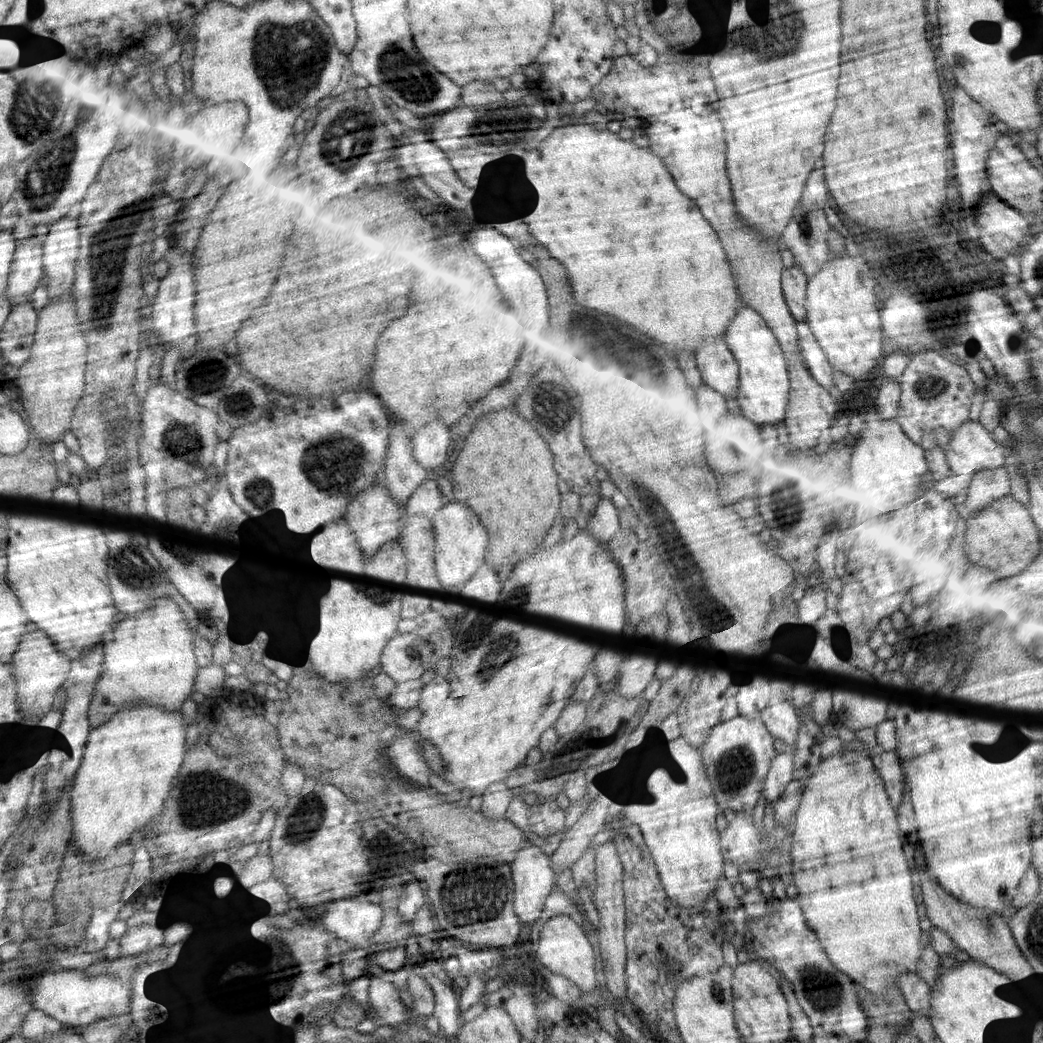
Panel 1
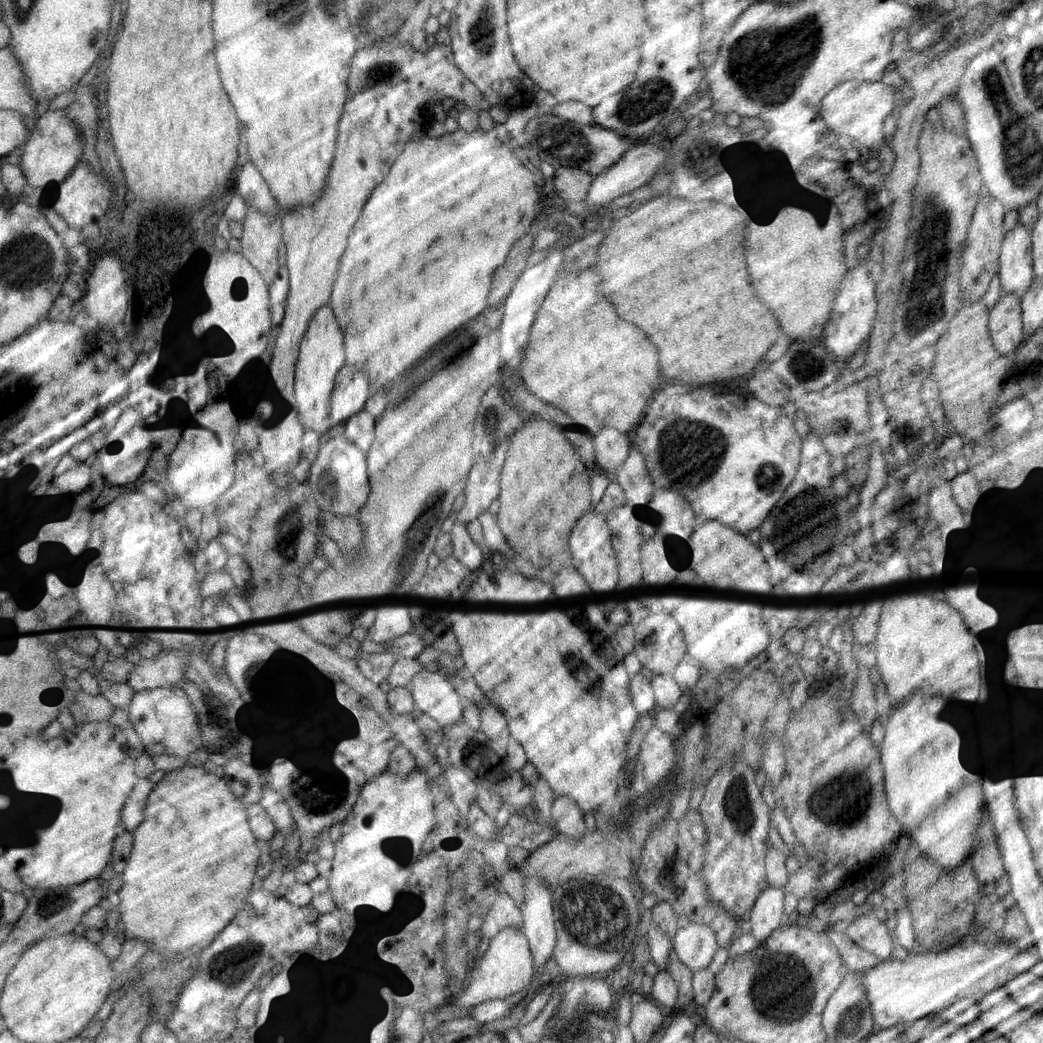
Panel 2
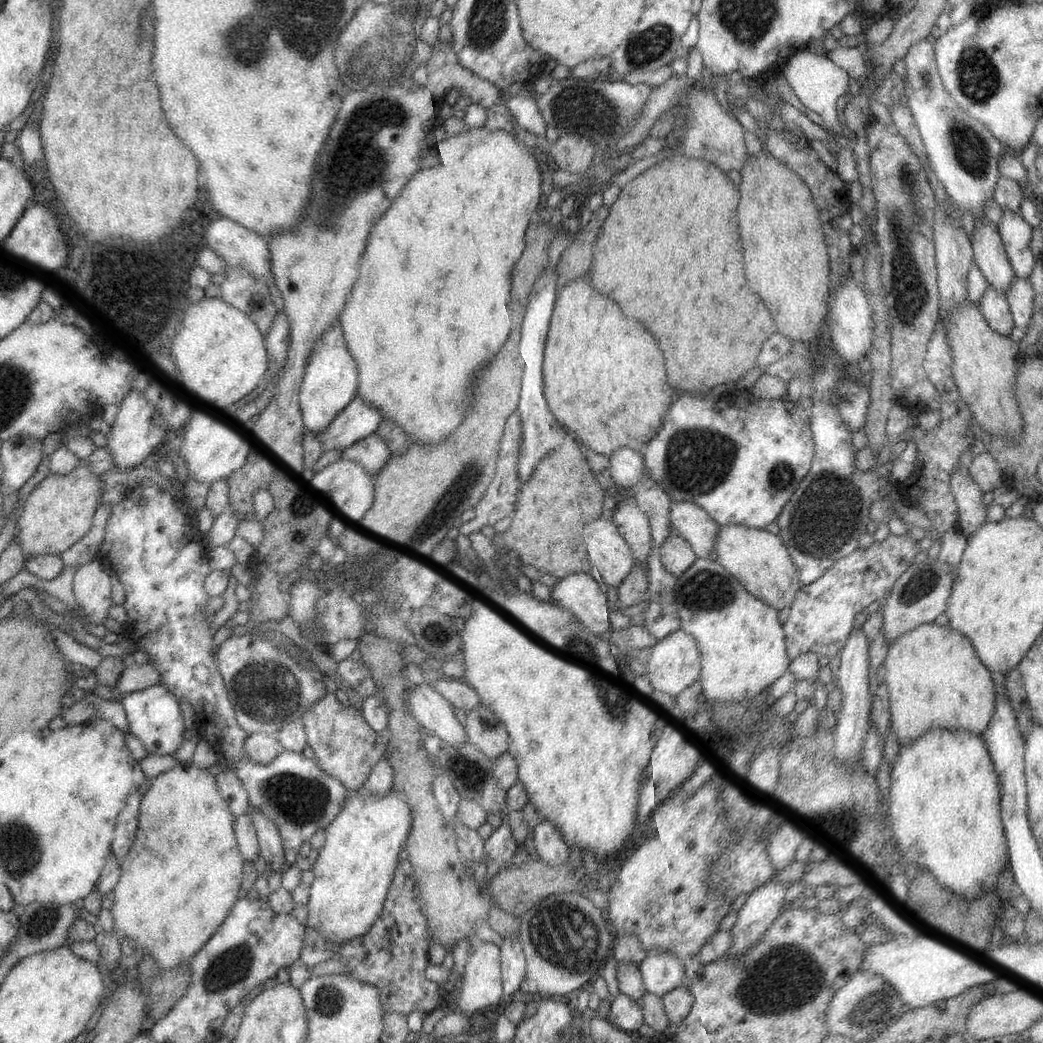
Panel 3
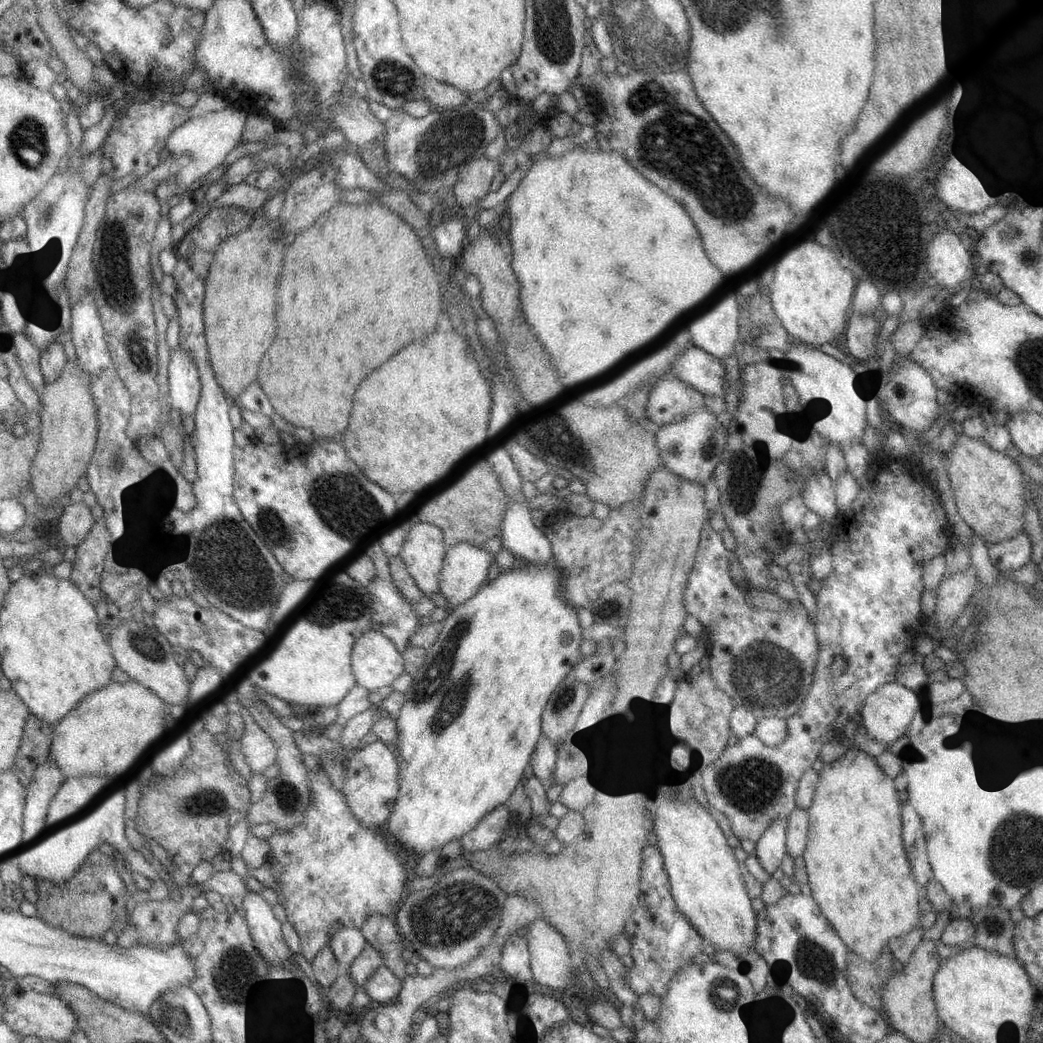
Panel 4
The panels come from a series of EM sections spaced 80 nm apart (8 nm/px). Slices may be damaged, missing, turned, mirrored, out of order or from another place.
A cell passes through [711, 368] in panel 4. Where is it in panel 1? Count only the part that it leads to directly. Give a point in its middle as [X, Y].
[716, 361]

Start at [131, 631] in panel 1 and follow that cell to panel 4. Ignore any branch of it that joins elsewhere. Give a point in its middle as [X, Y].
[115, 736]

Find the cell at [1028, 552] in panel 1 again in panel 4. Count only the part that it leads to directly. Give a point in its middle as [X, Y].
[989, 490]

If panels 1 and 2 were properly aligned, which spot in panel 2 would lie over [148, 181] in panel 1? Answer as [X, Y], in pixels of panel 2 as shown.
[910, 154]

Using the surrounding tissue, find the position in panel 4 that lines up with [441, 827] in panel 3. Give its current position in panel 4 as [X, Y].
[604, 807]

